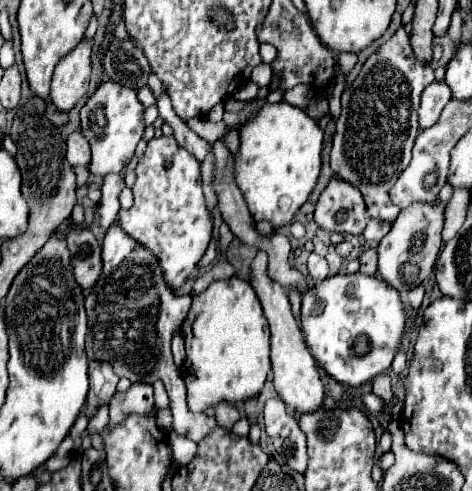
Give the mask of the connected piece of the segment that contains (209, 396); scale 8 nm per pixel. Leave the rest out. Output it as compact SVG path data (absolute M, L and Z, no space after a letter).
M222 281L212 283L204 293L192 297L192 309L182 325L182 339L186 343L186 361L182 367L182 379L186 383L188 407L198 413L218 403L240 405L260 395L266 377L270 373L270 345L268 345L268 321L262 315L260 301L248 281L228 281L228 287L222 287Z

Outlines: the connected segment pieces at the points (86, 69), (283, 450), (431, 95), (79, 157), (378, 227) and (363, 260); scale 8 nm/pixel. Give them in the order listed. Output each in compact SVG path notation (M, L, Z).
M80 41L78 47L56 65L50 99L60 113L70 113L88 91L92 43L94 41Z
M270 399L264 407L264 425L266 433L272 439L274 449L288 463L290 469L304 473L308 463L306 453L306 435L298 427L294 413L286 407L282 399Z
M434 81L422 91L422 103L420 103L420 109L418 109L420 129L428 129L438 121L442 109L450 101L450 97L452 97L450 89L448 89L448 85L444 81L442 83Z
M76 131L76 133L72 133L68 137L66 147L68 147L66 149L66 159L68 159L68 163L72 167L76 167L76 165L84 165L86 167L90 163L90 145L88 145L86 137L80 131Z
M370 219L364 233L362 233L362 239L366 241L366 245L378 245L380 239L390 231L390 223L380 223L380 221L374 221Z
M370 247L360 255L360 273L374 275L376 273L376 249Z

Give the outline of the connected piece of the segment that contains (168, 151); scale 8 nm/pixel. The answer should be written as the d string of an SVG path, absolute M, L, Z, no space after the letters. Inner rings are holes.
M162 135L158 139L150 139L142 155L142 161L136 167L136 173L138 173L138 179L132 187L134 205L118 213L118 227L158 259L162 273L164 273L164 281L168 283L172 291L178 291L186 283L186 279L192 275L192 271L196 269L198 261L202 259L210 243L210 235L212 235L212 215L206 209L206 201L202 193L200 163L186 149L180 149L174 137Z

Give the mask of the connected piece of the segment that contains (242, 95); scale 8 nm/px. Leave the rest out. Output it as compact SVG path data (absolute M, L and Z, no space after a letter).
M248 81L248 83L244 83L244 85L234 93L234 97L236 97L238 101L250 101L250 99L256 97L256 93L258 93L258 87L252 85L252 81Z

